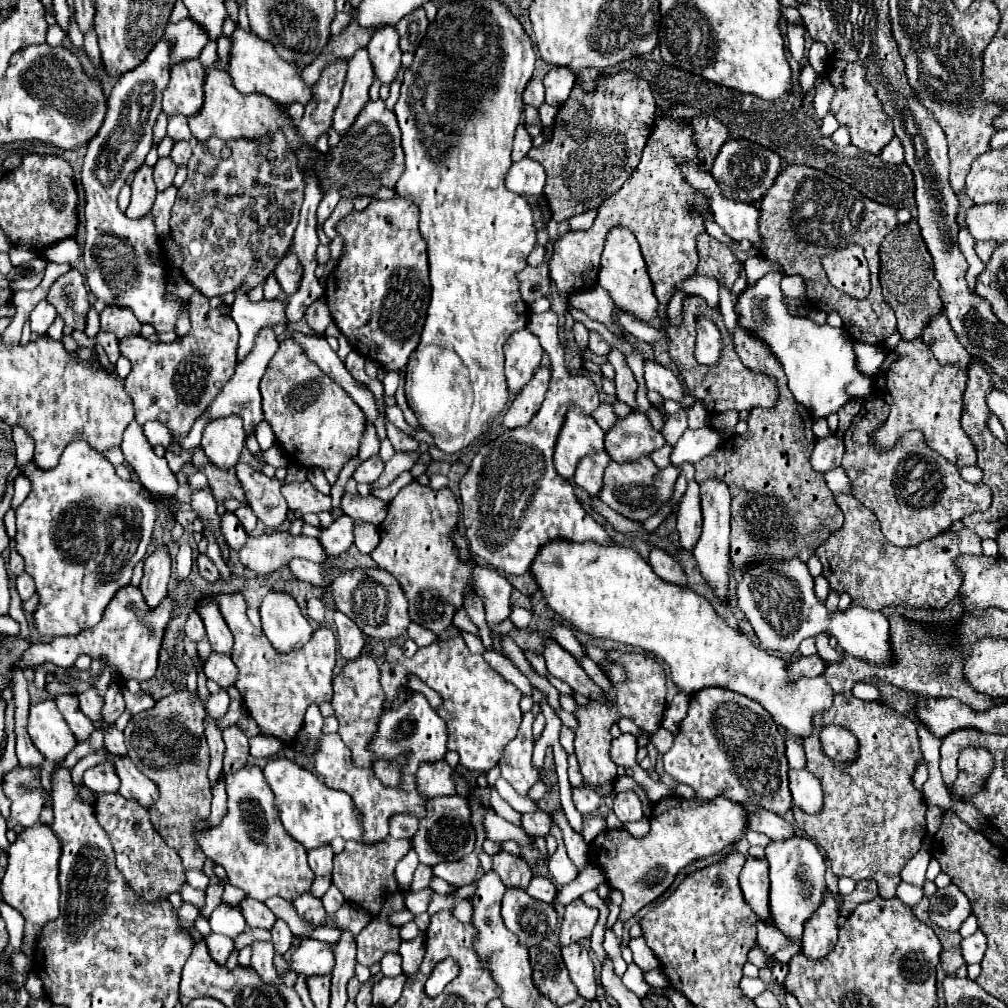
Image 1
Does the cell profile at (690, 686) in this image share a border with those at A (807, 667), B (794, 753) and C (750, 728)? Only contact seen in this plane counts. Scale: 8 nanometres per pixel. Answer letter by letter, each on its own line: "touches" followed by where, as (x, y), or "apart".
A: touches (799, 677)
B: touches (794, 738)
C: touches (744, 696)

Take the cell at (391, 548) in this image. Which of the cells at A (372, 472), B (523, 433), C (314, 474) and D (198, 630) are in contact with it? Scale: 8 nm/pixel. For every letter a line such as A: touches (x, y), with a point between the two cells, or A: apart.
A: apart
B: touches (460, 513)
C: apart
D: apart

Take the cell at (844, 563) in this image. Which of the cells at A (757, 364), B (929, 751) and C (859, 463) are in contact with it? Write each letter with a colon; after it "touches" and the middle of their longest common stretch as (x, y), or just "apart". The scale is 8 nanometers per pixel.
A: touches (839, 528)
B: apart
C: touches (883, 532)

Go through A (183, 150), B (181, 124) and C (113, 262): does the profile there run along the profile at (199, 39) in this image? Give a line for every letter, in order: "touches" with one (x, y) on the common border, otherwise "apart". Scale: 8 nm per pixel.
A: apart
B: apart
C: touches (170, 49)

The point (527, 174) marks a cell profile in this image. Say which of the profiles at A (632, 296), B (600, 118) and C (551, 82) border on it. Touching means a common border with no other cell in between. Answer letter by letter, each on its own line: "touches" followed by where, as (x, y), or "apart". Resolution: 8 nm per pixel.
A: apart
B: touches (543, 167)
C: apart

